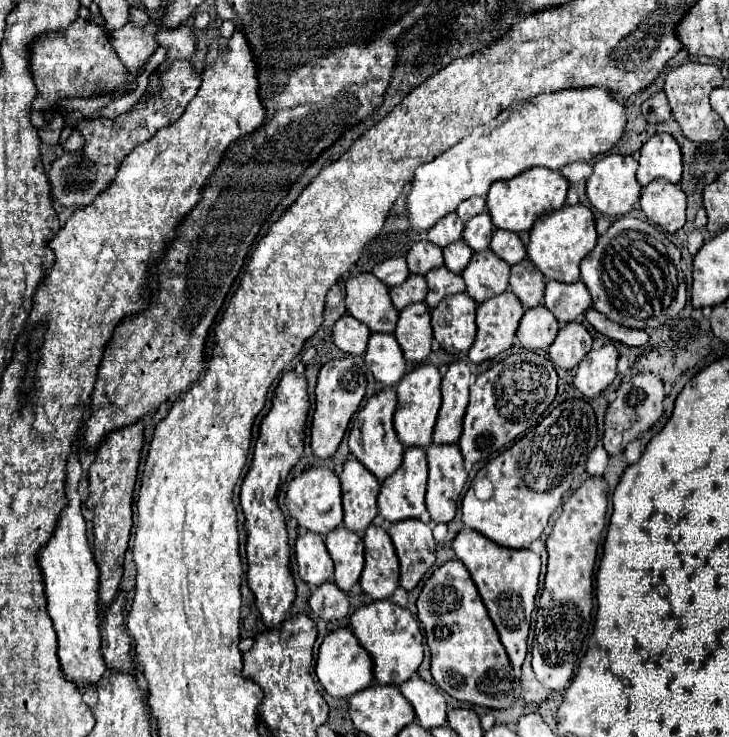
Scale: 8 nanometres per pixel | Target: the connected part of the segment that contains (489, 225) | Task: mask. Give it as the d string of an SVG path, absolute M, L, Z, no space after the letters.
M480 213L478 217L472 217L466 223L464 229L464 241L474 249L474 251L484 251L490 245L492 239L492 231L494 231L494 223L490 219L488 213Z

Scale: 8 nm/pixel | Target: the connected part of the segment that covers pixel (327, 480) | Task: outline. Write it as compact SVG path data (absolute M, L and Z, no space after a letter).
M318 467L318 469L308 469L300 477L292 479L286 493L286 507L300 527L320 535L328 535L332 529L342 525L342 497L336 473L328 467Z

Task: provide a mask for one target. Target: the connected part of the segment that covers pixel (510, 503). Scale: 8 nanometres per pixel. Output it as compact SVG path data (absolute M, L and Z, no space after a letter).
M568 399L560 403L552 413L532 431L528 431L522 439L518 439L508 451L500 453L496 459L486 463L473 480L472 486L475 490L468 489L462 499L462 521L466 527L482 533L496 545L508 547L508 549L526 549L532 541L536 541L544 527L548 525L550 515L560 507L564 493L572 487L574 479L580 477L586 471L586 459L590 451L598 443L598 427L594 409L584 399Z

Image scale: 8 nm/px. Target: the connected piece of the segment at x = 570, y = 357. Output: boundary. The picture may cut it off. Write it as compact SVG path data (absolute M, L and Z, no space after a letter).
M566 323L554 339L548 355L550 361L562 369L574 369L592 349L592 335L580 323Z

